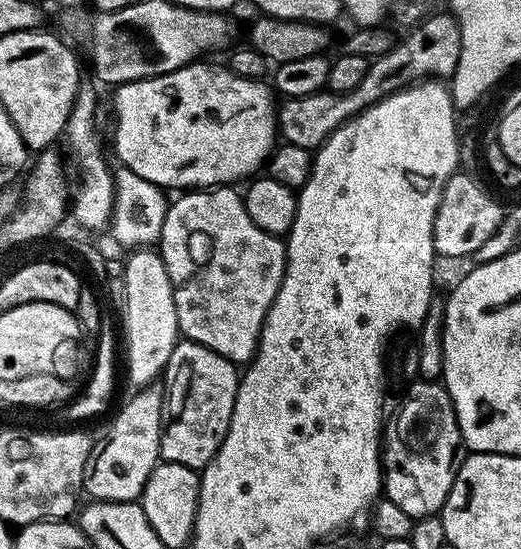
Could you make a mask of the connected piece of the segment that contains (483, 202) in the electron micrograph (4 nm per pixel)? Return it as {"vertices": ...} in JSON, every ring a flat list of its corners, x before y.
{"vertices":[[464,172,451,175,441,193,433,225,433,249,445,258,465,258,476,255,477,249,499,228,503,217,500,206,479,183]]}

